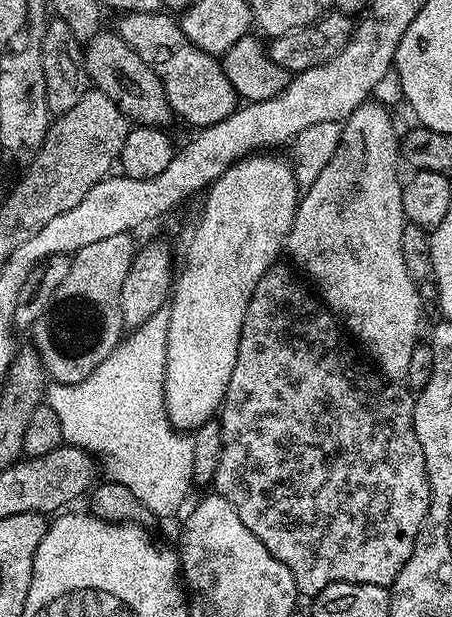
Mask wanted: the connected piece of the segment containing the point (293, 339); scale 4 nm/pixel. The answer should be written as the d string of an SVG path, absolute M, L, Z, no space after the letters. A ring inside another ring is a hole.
M275 267L263 275L260 283L256 283L256 291L252 291L248 311L244 311L236 367L232 367L232 379L228 383L226 397L222 400L220 467L216 467L212 485L213 488L218 488L215 489L217 496L228 499L228 503L236 507L236 515L240 515L244 527L248 527L248 531L252 531L252 535L256 535L256 539L260 539L260 543L268 547L270 554L280 559L280 563L284 563L288 571L292 571L292 579L299 594L303 598L313 599L317 593L324 591L324 587L332 583L368 583L387 587L394 584L404 563L408 563L416 547L418 532L426 522L430 510L430 480L426 474L424 451L416 439L415 394L405 384L395 383L383 377L377 368L367 364L360 356L359 350L348 340L338 318L309 288L307 289L288 270Z

